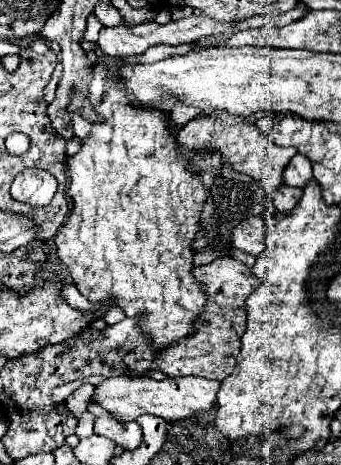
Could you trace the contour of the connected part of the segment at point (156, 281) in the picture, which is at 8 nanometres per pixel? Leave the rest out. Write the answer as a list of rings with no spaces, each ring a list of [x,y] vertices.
[[[109,78],[107,82],[109,90],[107,96],[103,98],[103,102],[95,108],[101,116],[103,116],[103,124],[93,124],[91,136],[87,140],[83,140],[83,148],[65,160],[67,164],[67,172],[69,172],[69,186],[67,186],[67,194],[73,200],[73,212],[69,214],[69,218],[65,220],[65,224],[59,228],[59,234],[55,236],[55,246],[57,246],[57,256],[59,260],[67,266],[73,284],[77,286],[77,290],[89,298],[89,302],[115,302],[117,308],[121,308],[125,312],[125,316],[139,316],[141,314],[141,330],[143,334],[151,340],[151,348],[153,352],[159,352],[171,344],[175,344],[179,338],[187,338],[195,332],[195,320],[205,312],[205,302],[207,302],[207,294],[205,288],[195,280],[193,276],[193,242],[195,236],[199,232],[199,220],[201,220],[201,210],[203,204],[207,200],[207,194],[215,182],[215,178],[221,174],[221,162],[219,162],[219,154],[197,154],[195,162],[183,162],[183,158],[179,158],[179,146],[175,146],[175,136],[171,134],[171,120],[167,118],[167,114],[157,112],[157,110],[141,110],[135,108],[131,104],[125,102],[117,102],[115,96],[123,96],[123,84],[117,78]]]

